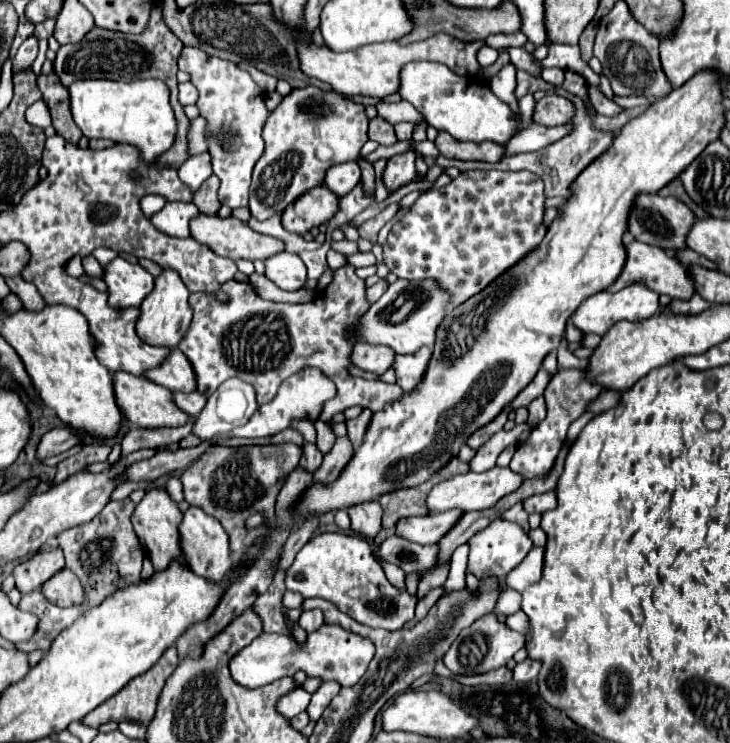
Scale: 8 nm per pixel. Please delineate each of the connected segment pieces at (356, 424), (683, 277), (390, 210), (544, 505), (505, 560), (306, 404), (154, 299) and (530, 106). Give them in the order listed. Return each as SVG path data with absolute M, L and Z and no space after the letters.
M364 409L364 413L358 417L358 419L350 419L346 421L346 427L348 427L348 437L352 441L352 447L358 449L364 441L364 433L368 429L368 423L370 423L370 411Z
M624 237L624 247L626 247L626 263L616 279L614 285L610 285L606 291L614 293L620 291L622 287L628 287L630 283L644 283L658 295L668 295L672 299L690 299L694 295L694 283L690 283L690 277L686 275L686 267L678 263L674 257L668 257L660 247L652 247L646 243L640 243L632 237Z
M390 205L390 207L386 207L378 217L364 221L364 223L358 227L360 237L364 237L364 239L368 239L372 245L376 245L378 231L380 231L380 229L382 229L382 227L384 227L396 213L398 213L398 205Z
M550 491L550 493L542 493L542 495L532 495L524 501L524 509L528 513L544 513L544 511L550 511L556 507L556 493Z
M498 517L470 539L468 571L472 571L478 579L486 575L498 575L504 579L526 557L530 549L532 549L532 539L528 537L528 533L518 523Z
M302 369L296 375L288 377L280 385L274 399L270 403L260 405L258 411L250 417L250 421L246 425L236 427L226 437L270 437L270 435L276 435L276 433L288 429L292 425L292 421L296 421L296 419L316 423L320 413L322 413L324 403L330 401L334 395L336 395L336 385L330 383L330 379L320 369Z
M164 271L154 285L154 291L142 301L140 317L136 323L136 331L142 341L154 347L168 347L176 349L178 343L184 339L188 327L192 323L192 309L188 305L188 291L182 279L178 279L176 271Z
M528 93L524 97L520 97L520 113L522 113L522 125L528 127L532 125L532 113L534 113L534 97Z

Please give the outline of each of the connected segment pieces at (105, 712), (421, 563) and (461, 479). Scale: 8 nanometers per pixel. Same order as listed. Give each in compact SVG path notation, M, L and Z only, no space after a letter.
M168 647L168 651L146 671L146 675L138 675L138 679L132 679L124 689L118 691L114 695L114 699L106 699L106 703L102 703L102 707L96 707L90 715L86 715L86 719L82 719L84 725L88 727L100 727L102 723L108 721L138 721L148 725L150 719L154 717L154 707L158 703L158 695L166 683L166 679L174 673L174 669L178 667L180 659L176 653L176 647Z
M392 533L384 543L380 543L380 555L390 563L400 565L406 573L426 571L434 567L438 563L438 553L440 553L438 543L420 545L420 543L402 539L396 533Z
M492 467L484 473L462 473L462 475L454 475L452 479L446 479L438 485L434 485L434 489L428 495L428 509L430 511L448 511L448 509L462 509L462 511L482 511L486 507L492 507L496 501L500 501L504 495L516 491L522 485L524 477L514 473L510 467Z

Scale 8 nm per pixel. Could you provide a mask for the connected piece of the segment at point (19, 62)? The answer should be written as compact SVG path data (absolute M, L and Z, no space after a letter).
M28 37L28 39L22 43L22 47L18 49L16 57L14 57L14 69L12 69L12 73L16 75L18 71L28 69L28 67L34 63L36 53L38 53L38 39L36 39L36 37Z

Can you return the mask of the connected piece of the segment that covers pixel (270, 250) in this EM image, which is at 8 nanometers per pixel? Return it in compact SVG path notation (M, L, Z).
M198 215L198 219L194 219L194 223L190 223L190 231L192 231L192 237L204 245L208 245L214 253L222 255L222 257L228 257L228 259L248 259L248 261L266 261L268 257L284 251L284 243L280 239L274 239L274 237L268 237L268 235L262 235L262 233L256 233L252 231L246 223L230 217L230 219L220 219L218 215L210 217L210 215Z

